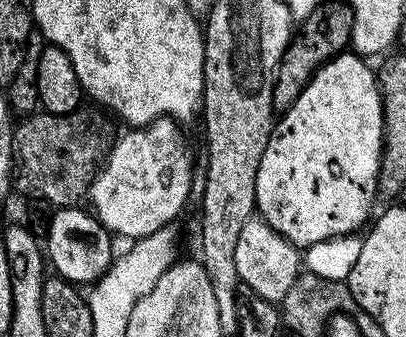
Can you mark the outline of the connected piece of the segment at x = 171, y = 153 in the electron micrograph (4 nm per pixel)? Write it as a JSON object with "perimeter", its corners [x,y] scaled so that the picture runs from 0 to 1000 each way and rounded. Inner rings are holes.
{"perimeter":[[[392,347],[357,377],[330,377],[283,415],[261,466],[261,484],[241,507],[229,543],[222,546],[217,596],[224,596],[227,629],[254,674],[273,694],[293,691],[300,703],[337,709],[362,703],[384,685],[411,677],[438,644],[438,629],[458,608],[468,585],[468,534],[478,513],[468,504],[468,454],[458,445],[458,418],[448,409],[441,362]]]}

